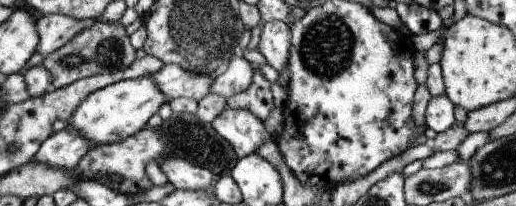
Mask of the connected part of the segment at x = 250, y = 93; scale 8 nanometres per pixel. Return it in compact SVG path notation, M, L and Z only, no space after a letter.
M252 64L254 72L252 73L251 85L234 96L226 99L227 107L231 109L246 109L253 115L256 115L262 122L273 106L269 82L263 78L259 72L259 66Z

